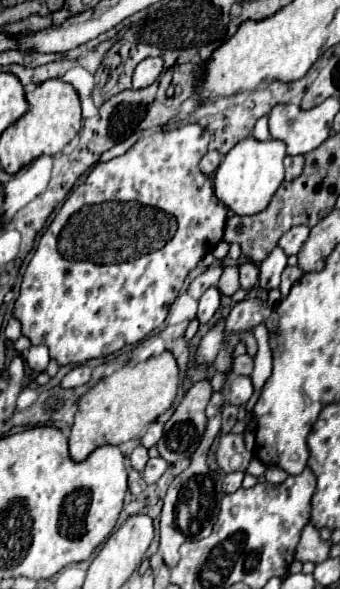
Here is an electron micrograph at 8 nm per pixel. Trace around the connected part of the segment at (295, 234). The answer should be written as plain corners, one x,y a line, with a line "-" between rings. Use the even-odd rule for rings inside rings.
292,227
290,231
286,231
282,237
280,237
280,247
286,251
286,255
296,255
300,251
300,247
304,245
306,237
310,233
310,227

